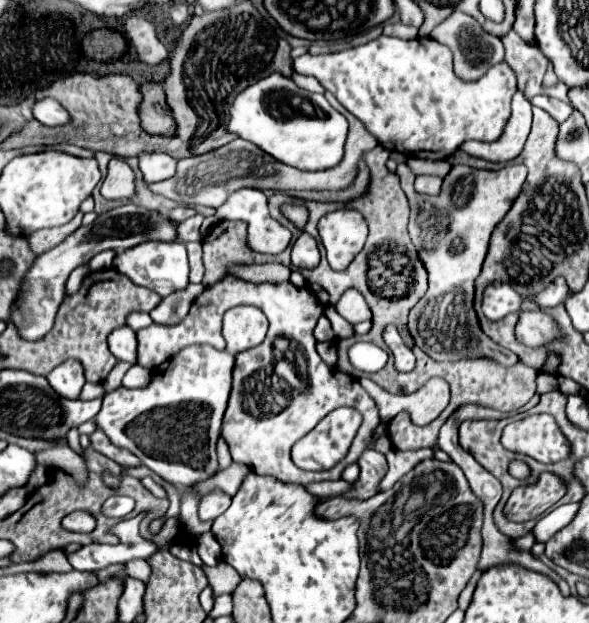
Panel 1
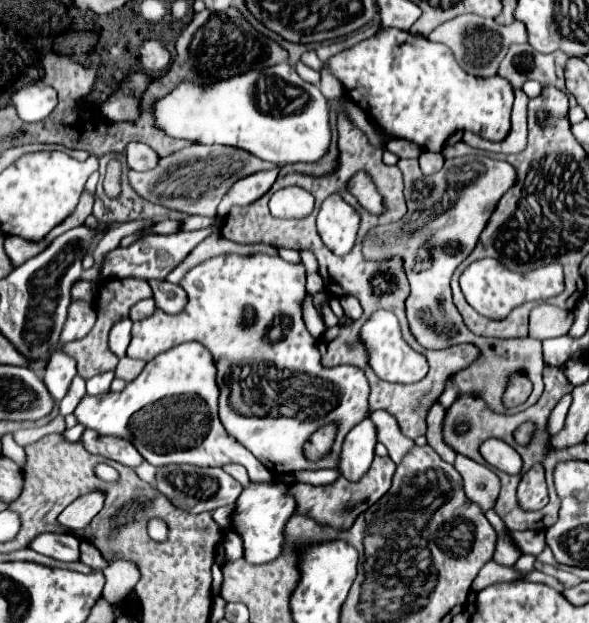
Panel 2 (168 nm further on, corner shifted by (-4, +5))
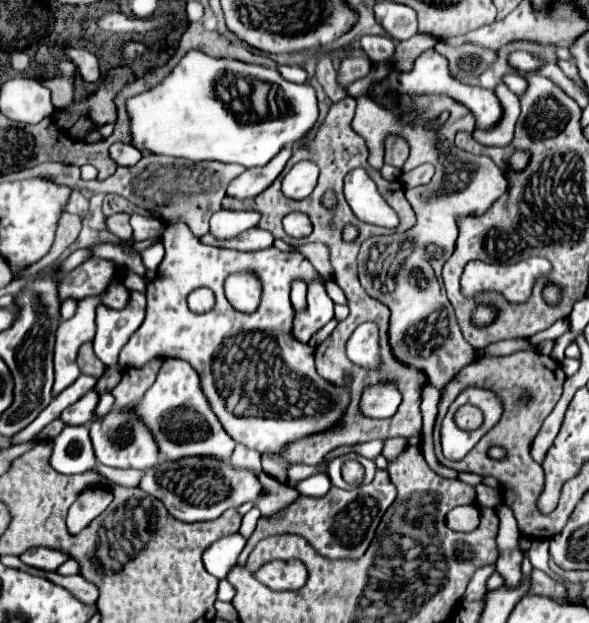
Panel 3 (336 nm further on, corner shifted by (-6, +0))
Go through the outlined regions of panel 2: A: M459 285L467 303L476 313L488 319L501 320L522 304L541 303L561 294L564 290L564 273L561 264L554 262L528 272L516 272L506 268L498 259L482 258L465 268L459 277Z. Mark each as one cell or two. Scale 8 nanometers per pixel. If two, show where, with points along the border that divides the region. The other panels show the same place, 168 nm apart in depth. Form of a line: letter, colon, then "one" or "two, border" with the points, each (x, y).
A: one

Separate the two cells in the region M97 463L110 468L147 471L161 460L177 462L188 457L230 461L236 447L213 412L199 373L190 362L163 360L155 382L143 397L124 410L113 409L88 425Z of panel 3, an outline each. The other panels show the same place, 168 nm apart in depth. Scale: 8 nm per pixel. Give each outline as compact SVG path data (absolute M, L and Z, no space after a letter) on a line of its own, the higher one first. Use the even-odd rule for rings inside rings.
M163 360L155 382L140 400L132 402L123 411L136 416L139 423L152 434L161 460L166 462L177 462L188 457L210 457L216 458L216 461L230 461L235 450L236 442L223 429L213 412L202 388L199 373L186 360Z
M113 409L102 418L90 422L88 427L95 459L99 464L110 468L147 471L153 469L161 461L161 455L156 449L152 434L148 433L136 416L128 411Z

